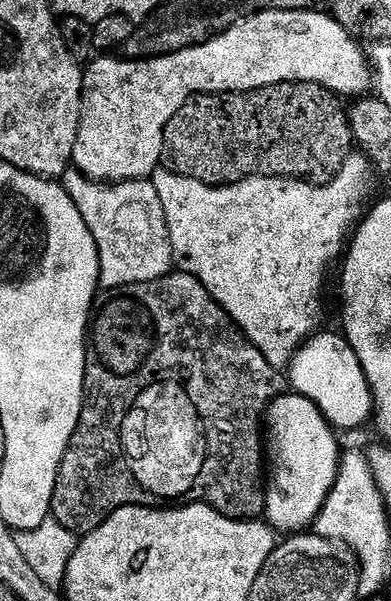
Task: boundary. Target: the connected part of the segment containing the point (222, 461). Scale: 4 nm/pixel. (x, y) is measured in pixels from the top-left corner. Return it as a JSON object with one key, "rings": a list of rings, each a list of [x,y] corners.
{"rings":[[[172,270],[167,275],[157,278],[155,281],[141,282],[140,284],[130,284],[124,288],[112,288],[106,293],[107,296],[98,301],[97,315],[94,317],[93,323],[89,328],[89,343],[87,345],[87,382],[85,385],[85,399],[83,402],[83,413],[79,419],[77,430],[73,434],[73,438],[69,442],[69,446],[65,450],[65,458],[59,467],[57,474],[57,486],[53,494],[53,502],[51,503],[51,516],[61,522],[61,526],[65,526],[65,530],[85,537],[93,530],[97,530],[97,526],[101,526],[105,521],[117,510],[121,510],[130,504],[137,504],[141,508],[150,508],[155,505],[159,506],[183,506],[186,504],[208,504],[210,508],[215,508],[230,520],[257,520],[260,519],[267,511],[267,493],[265,491],[265,417],[267,408],[275,400],[277,394],[282,393],[285,388],[285,376],[282,371],[277,370],[267,361],[265,354],[261,354],[261,350],[257,350],[257,346],[253,346],[253,342],[249,342],[249,338],[245,335],[235,323],[231,321],[231,315],[218,304],[213,298],[213,294],[209,294],[209,290],[205,290],[205,286],[201,286],[201,282],[197,278],[193,278],[187,272]]]}

